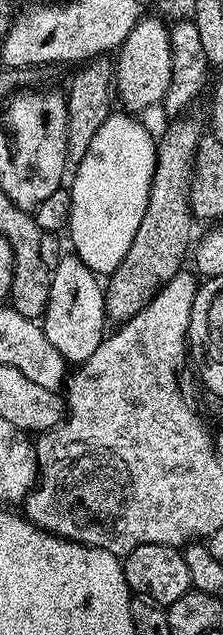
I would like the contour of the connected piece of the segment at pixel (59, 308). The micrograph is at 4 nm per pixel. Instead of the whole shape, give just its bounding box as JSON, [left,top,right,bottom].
[46,252,107,363]

